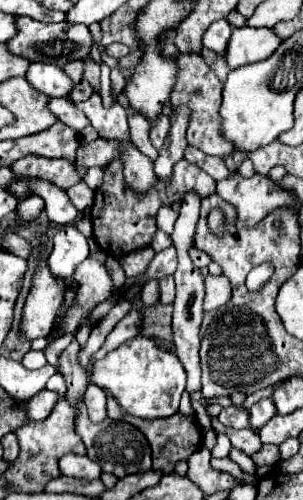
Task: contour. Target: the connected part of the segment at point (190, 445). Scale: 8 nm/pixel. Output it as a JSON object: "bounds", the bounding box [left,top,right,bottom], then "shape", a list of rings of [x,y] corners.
{"bounds":[107,393,201,473],"shape":[[[107,393],[109,397],[109,415],[113,419],[123,419],[123,421],[129,421],[131,425],[139,427],[149,445],[151,445],[151,451],[153,451],[153,469],[161,471],[161,473],[173,473],[173,467],[177,461],[187,461],[201,445],[201,433],[199,433],[199,425],[197,425],[197,419],[195,417],[183,417],[183,415],[173,415],[173,417],[165,417],[165,419],[139,419],[139,417],[131,417],[127,415],[125,411],[121,411],[121,407],[117,405],[115,397],[111,393]]]}

